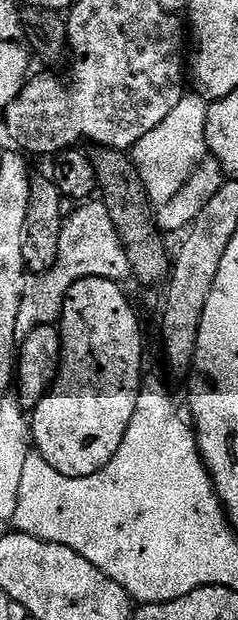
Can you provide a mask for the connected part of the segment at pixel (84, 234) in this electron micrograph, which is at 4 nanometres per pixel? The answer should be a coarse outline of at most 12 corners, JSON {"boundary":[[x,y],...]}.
{"boundary":[[101,201],[63,219],[57,260],[27,277],[16,336],[61,319],[89,277],[132,274]]}

